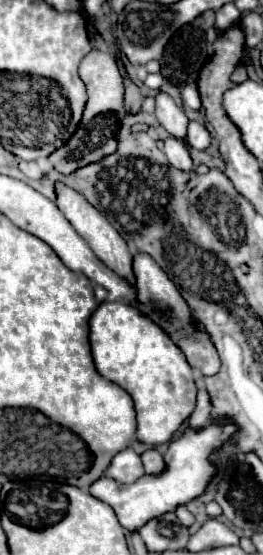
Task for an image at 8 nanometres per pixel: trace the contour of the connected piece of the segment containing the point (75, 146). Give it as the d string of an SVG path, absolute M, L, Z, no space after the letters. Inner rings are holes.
M92 49L82 59L78 73L88 91L88 101L82 119L74 135L48 157L52 167L64 175L70 175L78 167L98 163L108 155L112 155L118 149L118 131L120 131L120 121L124 117L124 83L116 65L116 57L110 51Z

